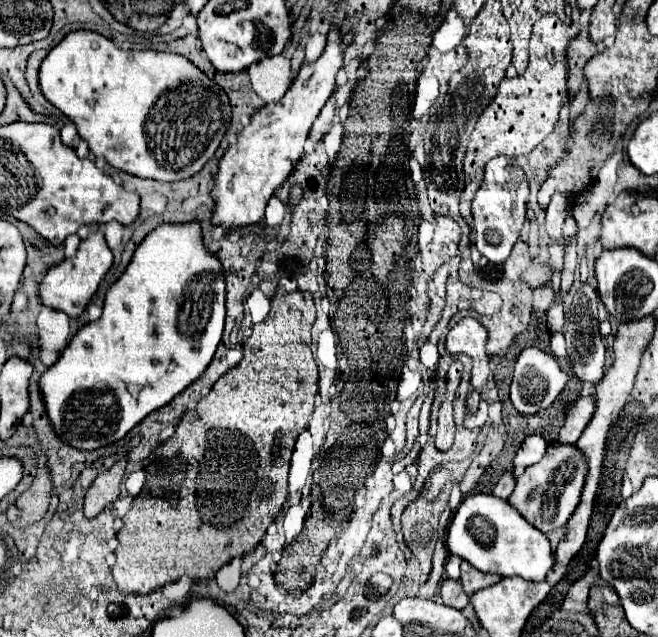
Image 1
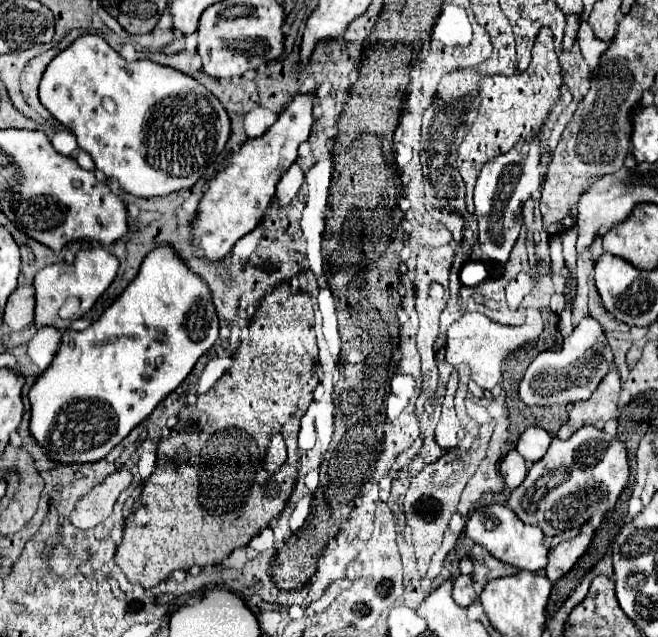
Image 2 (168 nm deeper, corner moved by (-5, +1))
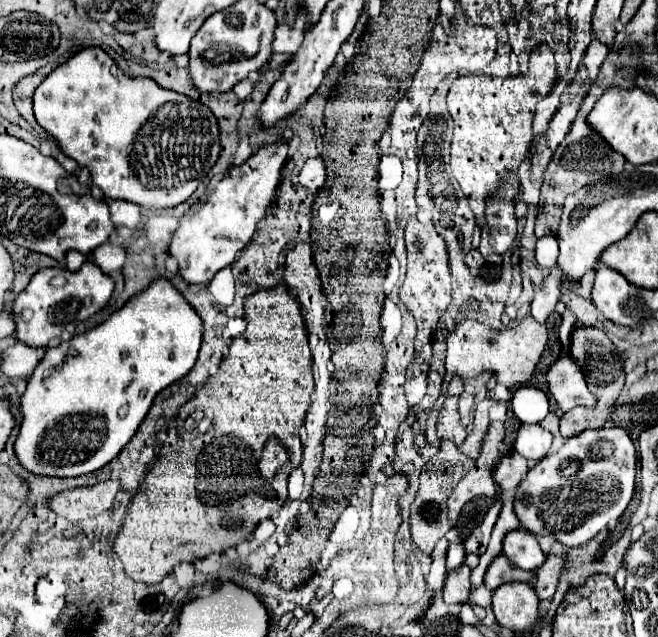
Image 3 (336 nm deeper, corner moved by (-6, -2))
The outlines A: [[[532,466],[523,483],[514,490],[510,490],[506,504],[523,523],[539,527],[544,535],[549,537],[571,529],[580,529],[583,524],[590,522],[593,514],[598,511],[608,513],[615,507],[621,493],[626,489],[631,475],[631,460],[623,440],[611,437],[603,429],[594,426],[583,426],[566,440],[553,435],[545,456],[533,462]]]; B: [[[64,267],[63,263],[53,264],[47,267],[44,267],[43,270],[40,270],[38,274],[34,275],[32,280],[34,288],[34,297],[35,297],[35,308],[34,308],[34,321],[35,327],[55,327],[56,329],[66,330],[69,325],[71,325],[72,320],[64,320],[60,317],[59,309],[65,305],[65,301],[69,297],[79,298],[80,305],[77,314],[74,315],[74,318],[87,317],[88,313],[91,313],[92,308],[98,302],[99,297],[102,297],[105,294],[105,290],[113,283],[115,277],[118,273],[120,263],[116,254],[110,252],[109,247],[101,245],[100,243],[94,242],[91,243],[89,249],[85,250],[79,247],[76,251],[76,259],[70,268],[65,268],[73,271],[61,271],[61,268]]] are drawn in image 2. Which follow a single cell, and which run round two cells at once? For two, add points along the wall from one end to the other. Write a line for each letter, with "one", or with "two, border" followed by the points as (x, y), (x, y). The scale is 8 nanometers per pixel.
A: one
B: one

